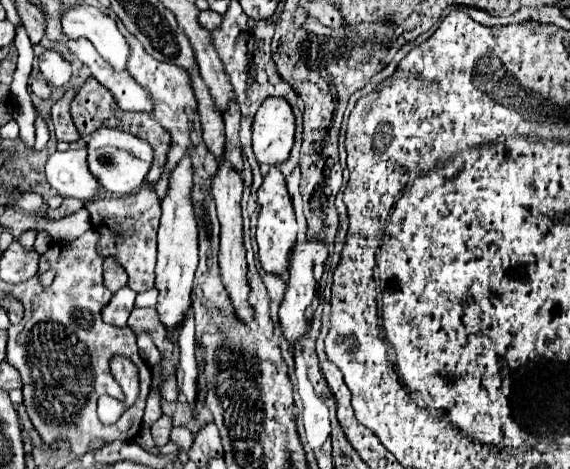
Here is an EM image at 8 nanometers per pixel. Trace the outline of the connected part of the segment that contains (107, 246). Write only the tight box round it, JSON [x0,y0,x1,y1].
[86,189,160,291]

